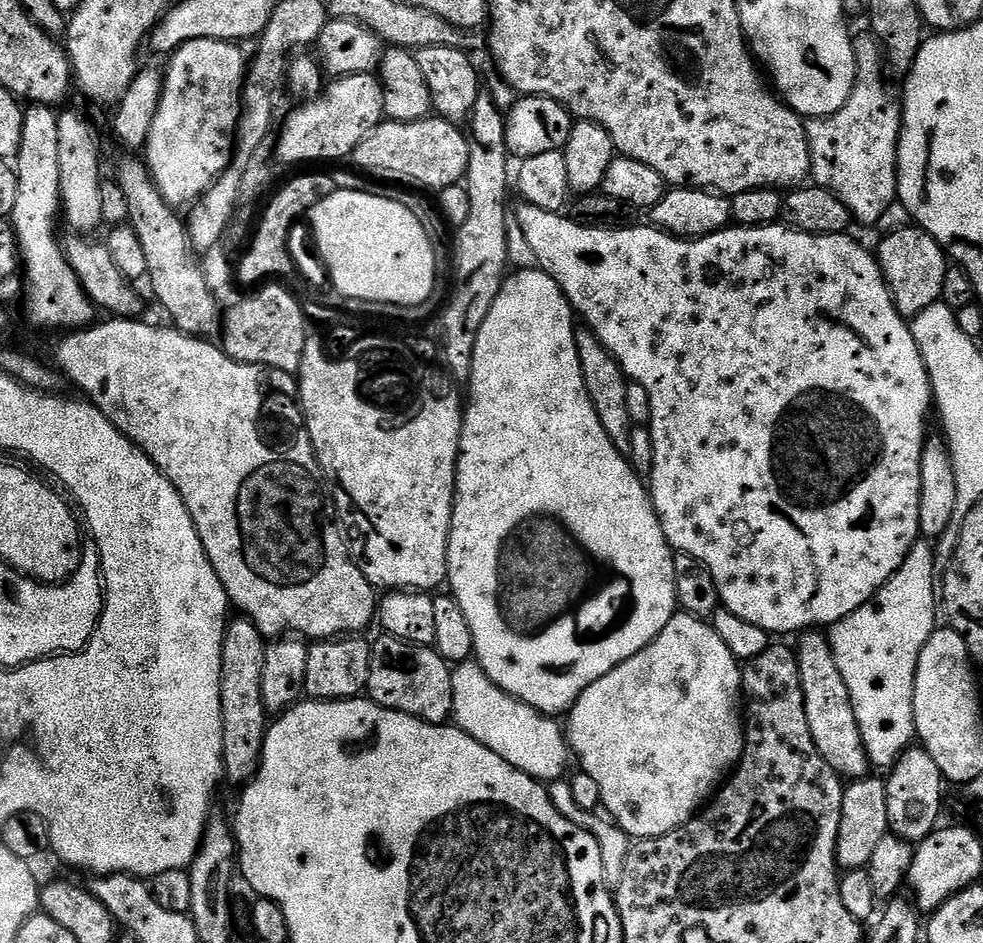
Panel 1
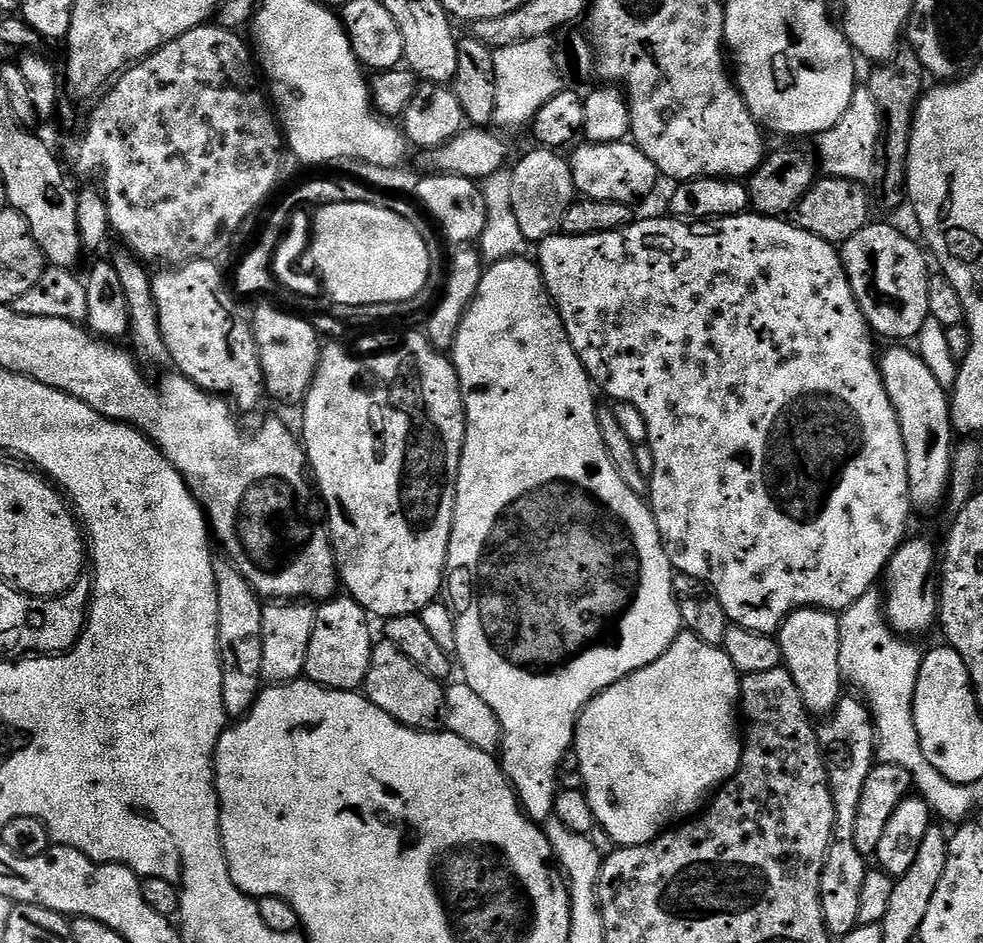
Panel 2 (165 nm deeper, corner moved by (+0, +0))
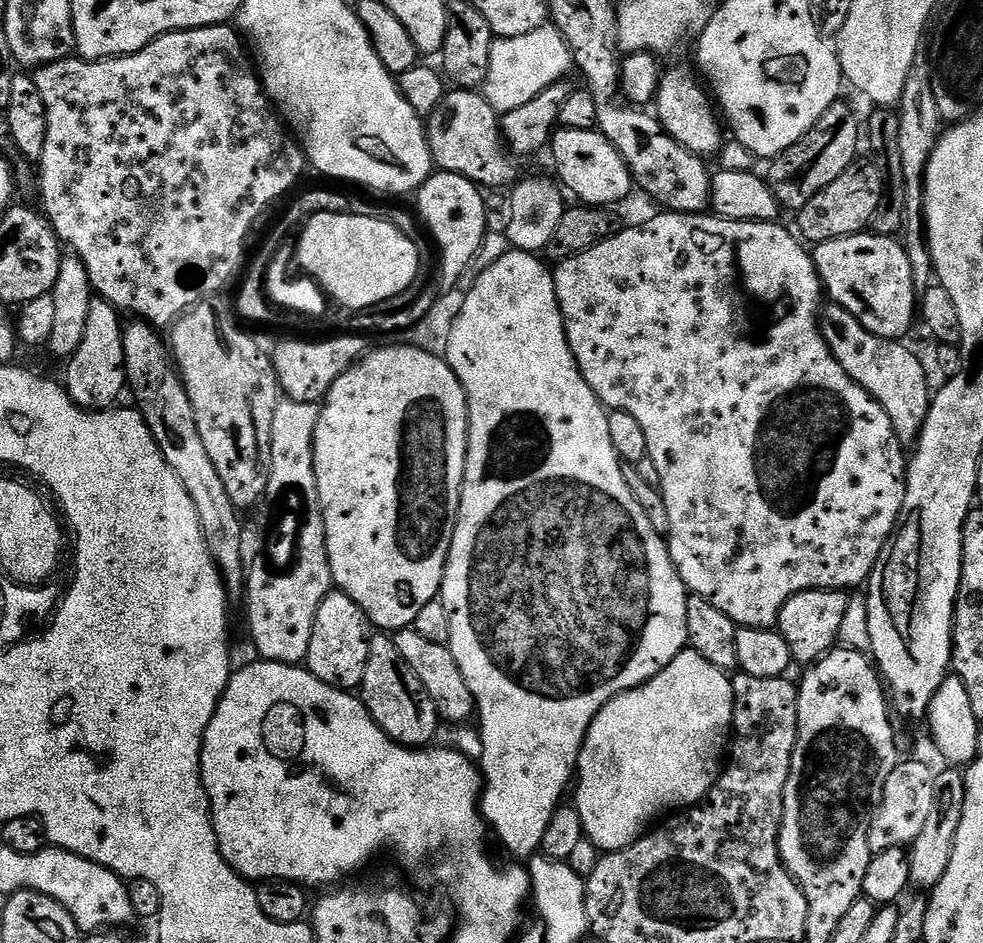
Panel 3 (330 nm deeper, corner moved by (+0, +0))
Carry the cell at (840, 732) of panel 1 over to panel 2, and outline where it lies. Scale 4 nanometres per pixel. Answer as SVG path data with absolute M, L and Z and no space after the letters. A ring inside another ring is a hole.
M800 608L784 619L778 633L782 664L788 669L809 713L827 717L842 695L840 674L840 617L826 608Z

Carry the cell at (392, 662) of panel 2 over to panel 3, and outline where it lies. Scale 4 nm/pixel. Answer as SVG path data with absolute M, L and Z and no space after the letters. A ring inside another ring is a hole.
M376 634L370 639L370 654L366 662L366 674L362 678L358 689L359 699L364 701L366 710L378 722L380 729L396 741L397 744L403 744L405 748L422 748L431 745L437 739L438 729L442 724L442 717L439 708L437 708L434 698L426 694L426 686L418 682L418 674L406 666L406 658L398 654L398 646L395 639L388 634Z

